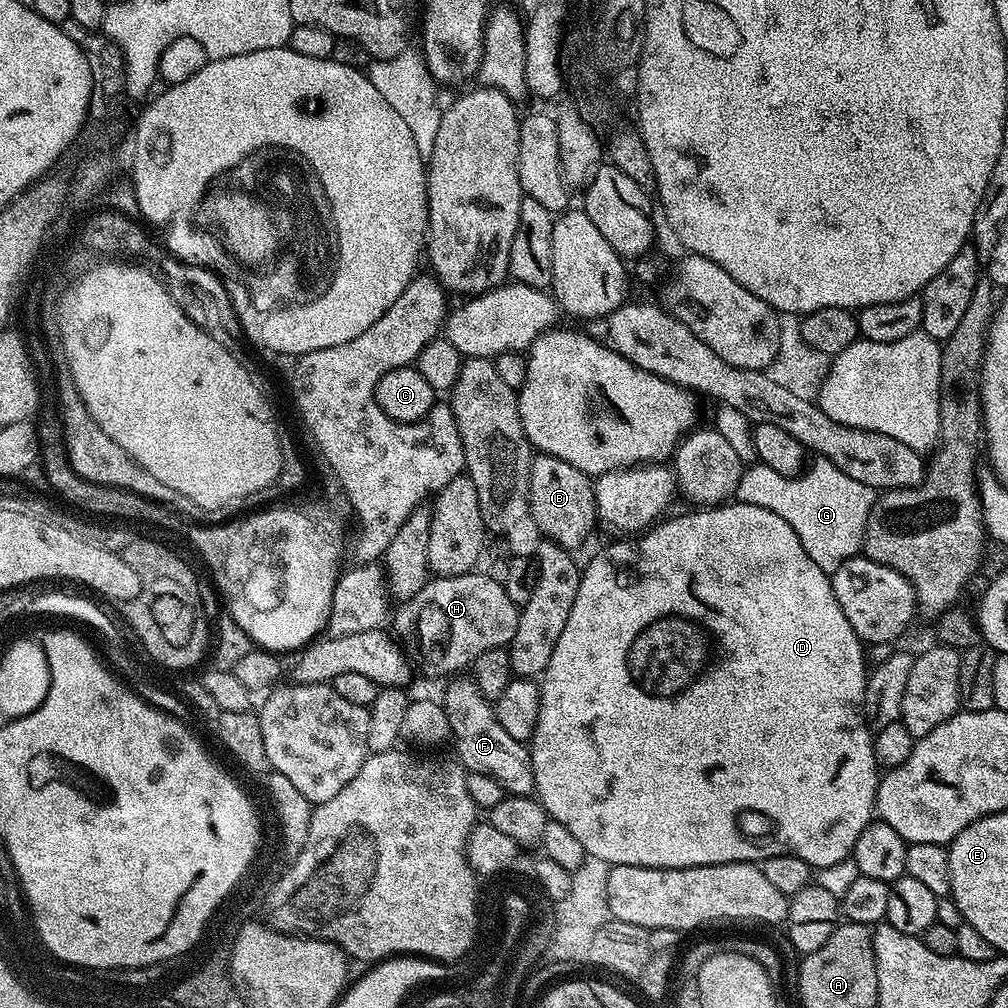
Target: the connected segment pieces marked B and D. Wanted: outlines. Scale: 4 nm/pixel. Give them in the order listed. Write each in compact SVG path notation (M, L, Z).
M533 455L530 466L528 515L531 523L536 523L541 537L561 544L569 550L576 550L576 547L591 534L592 527L597 527L598 524L593 477L578 470L578 466L570 466L570 462L562 462L562 458Z
M725 502L714 508L703 510L688 510L685 516L676 516L673 520L664 518L655 526L637 535L631 544L631 539L620 538L617 544L608 544L592 561L583 565L580 573L578 594L574 598L574 606L570 610L570 618L566 618L566 626L558 638L558 646L554 646L554 654L550 654L550 666L546 666L544 675L539 677L540 685L540 713L538 722L534 726L534 734L530 741L532 754L532 769L534 770L535 799L539 800L551 819L556 820L578 842L582 842L585 853L594 858L600 858L608 865L642 866L643 868L693 868L694 866L710 866L711 864L729 864L730 862L763 862L767 856L790 854L802 858L813 869L819 870L834 866L849 859L853 846L856 845L858 834L862 832L874 816L876 802L876 785L878 783L878 765L872 749L873 733L864 718L864 682L866 667L864 668L864 652L860 637L854 634L850 622L842 614L838 606L838 598L834 598L834 590L829 573L823 572L806 554L798 534L790 526L790 522L778 518L770 510L762 510L762 506L750 506L739 502Z

